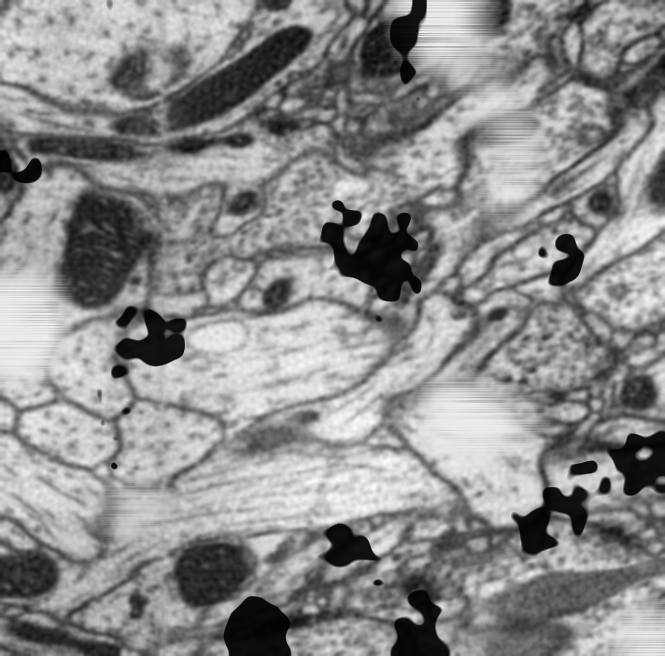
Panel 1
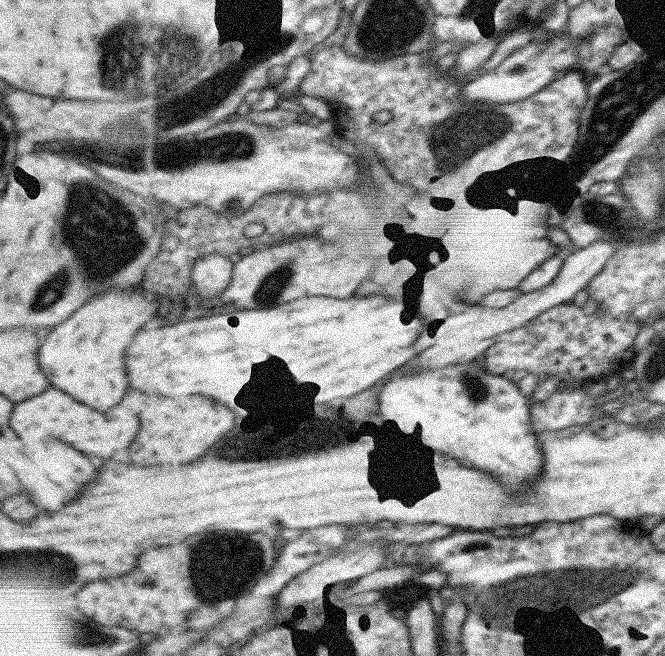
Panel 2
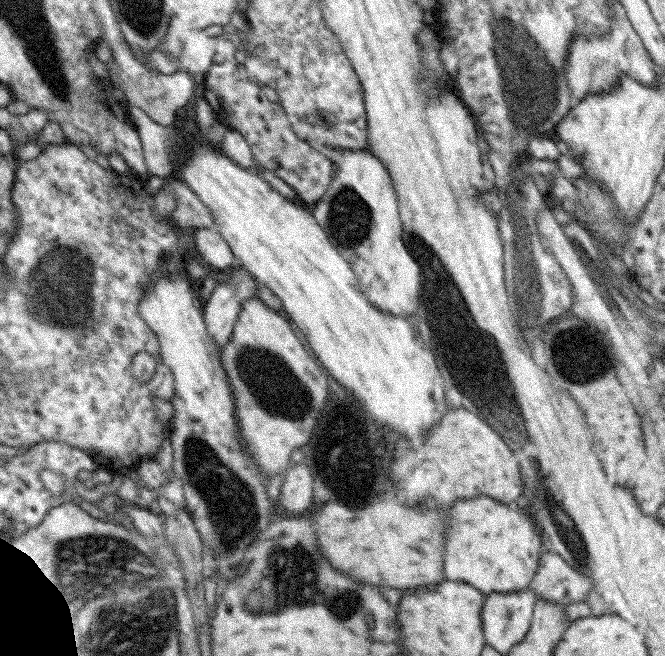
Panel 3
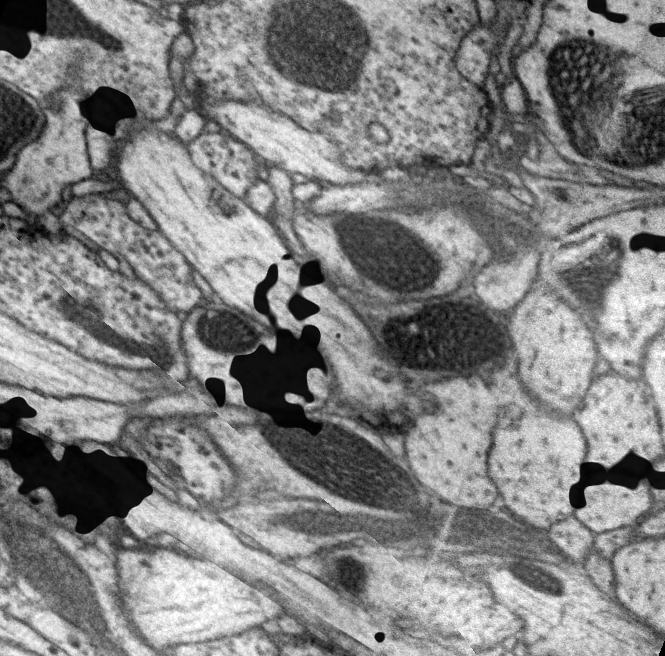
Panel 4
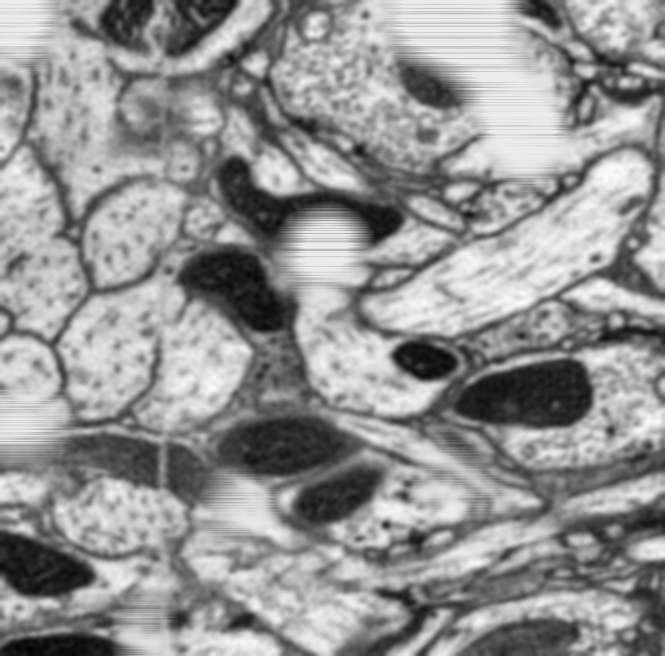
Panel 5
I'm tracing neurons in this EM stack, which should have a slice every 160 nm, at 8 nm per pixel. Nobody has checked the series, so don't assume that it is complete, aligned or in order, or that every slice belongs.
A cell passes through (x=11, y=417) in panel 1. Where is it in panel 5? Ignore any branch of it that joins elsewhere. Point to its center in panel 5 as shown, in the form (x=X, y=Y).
(x=25, y=369)

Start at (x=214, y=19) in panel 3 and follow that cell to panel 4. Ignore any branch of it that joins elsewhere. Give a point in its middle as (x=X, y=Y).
(x=39, y=171)

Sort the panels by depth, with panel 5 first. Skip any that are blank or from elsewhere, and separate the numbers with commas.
5, 4, 3, 2, 1

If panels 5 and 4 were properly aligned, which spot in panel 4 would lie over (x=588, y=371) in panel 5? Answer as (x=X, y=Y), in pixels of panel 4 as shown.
(x=86, y=279)

